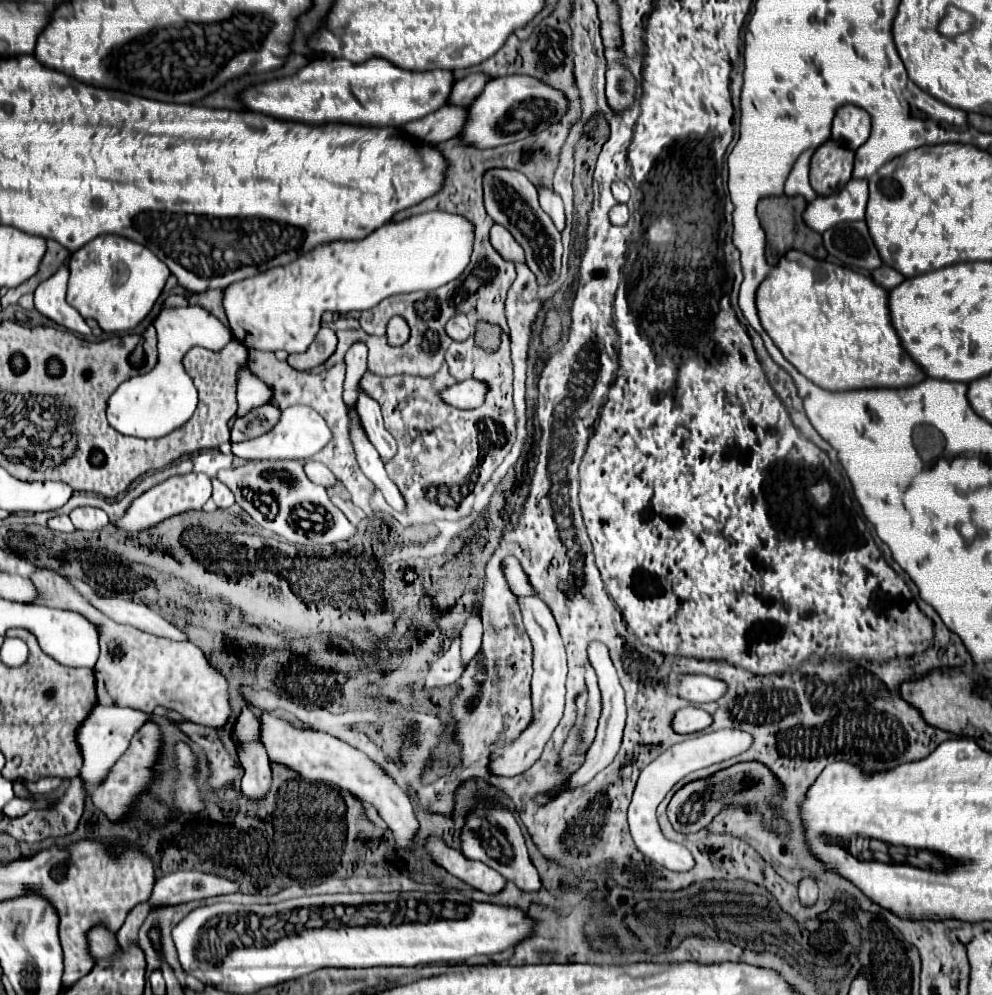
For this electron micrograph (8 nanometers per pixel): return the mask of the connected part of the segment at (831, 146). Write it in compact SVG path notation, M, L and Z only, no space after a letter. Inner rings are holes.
M826 140L810 160L810 186L820 196L834 194L852 178L852 166L854 152L834 140Z

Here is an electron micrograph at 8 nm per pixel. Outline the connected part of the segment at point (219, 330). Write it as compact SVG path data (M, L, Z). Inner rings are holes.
M198 306L170 310L164 308L154 320L154 328L158 332L156 368L144 376L134 376L122 382L122 386L108 400L108 422L114 430L126 436L162 438L172 430L180 428L182 424L186 424L196 410L198 396L192 378L184 372L182 366L184 354L194 346L218 352L232 340L232 332L218 318L214 318L210 312Z

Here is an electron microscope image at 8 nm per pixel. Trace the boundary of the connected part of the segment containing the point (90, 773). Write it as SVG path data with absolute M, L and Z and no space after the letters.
M96 704L96 708L92 710L92 714L86 718L86 722L78 728L78 744L82 750L82 758L84 758L84 766L80 772L82 780L88 782L102 782L102 778L106 778L106 774L110 772L110 766L114 766L114 762L120 758L122 752L126 752L126 748L130 746L132 736L150 720L150 714L142 714L130 708L102 708L100 704Z

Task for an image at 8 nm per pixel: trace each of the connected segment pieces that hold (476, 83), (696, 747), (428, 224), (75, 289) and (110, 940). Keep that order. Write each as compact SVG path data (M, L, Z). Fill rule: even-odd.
M468 74L466 78L458 80L452 86L448 104L454 104L454 106L470 106L474 102L474 98L482 92L482 88L486 86L488 80L490 78L486 74Z
M726 728L726 730L710 732L704 734L704 736L690 738L690 740L680 742L680 744L674 744L670 750L662 752L654 762L650 762L638 778L634 798L632 798L632 804L630 804L630 810L628 810L630 832L632 832L632 838L638 846L638 850L642 854L646 854L648 858L652 858L654 862L666 866L668 870L690 870L694 866L692 854L684 846L674 844L674 842L670 842L662 836L658 820L656 820L656 808L664 800L664 796L668 794L668 788L672 788L684 776L688 776L694 770L700 770L700 768L712 766L716 762L722 762L726 758L732 758L732 756L748 750L750 744L752 744L752 736L748 732L742 732L742 730L736 730L736 728Z
M426 212L400 222L390 220L384 226L380 226L374 234L368 234L358 242L328 242L326 246L316 246L314 250L310 250L310 254L298 258L298 262L290 262L286 268L276 266L274 270L266 270L266 274L258 274L258 278L234 282L234 286L222 290L222 306L230 330L234 330L234 338L238 342L244 344L250 340L252 350L286 350L288 354L298 354L306 352L312 344L314 336L320 330L320 318L324 312L362 312L374 308L388 296L408 294L414 290L436 290L456 280L468 266L472 244L474 226L458 214Z
M102 235L69 258L66 300L84 318L94 318L104 332L128 332L152 310L164 290L170 270L146 246L118 235Z
M96 926L88 932L90 938L90 954L96 960L108 958L114 954L114 950L118 950L118 940L114 934L110 934L110 930L106 930L104 926Z

